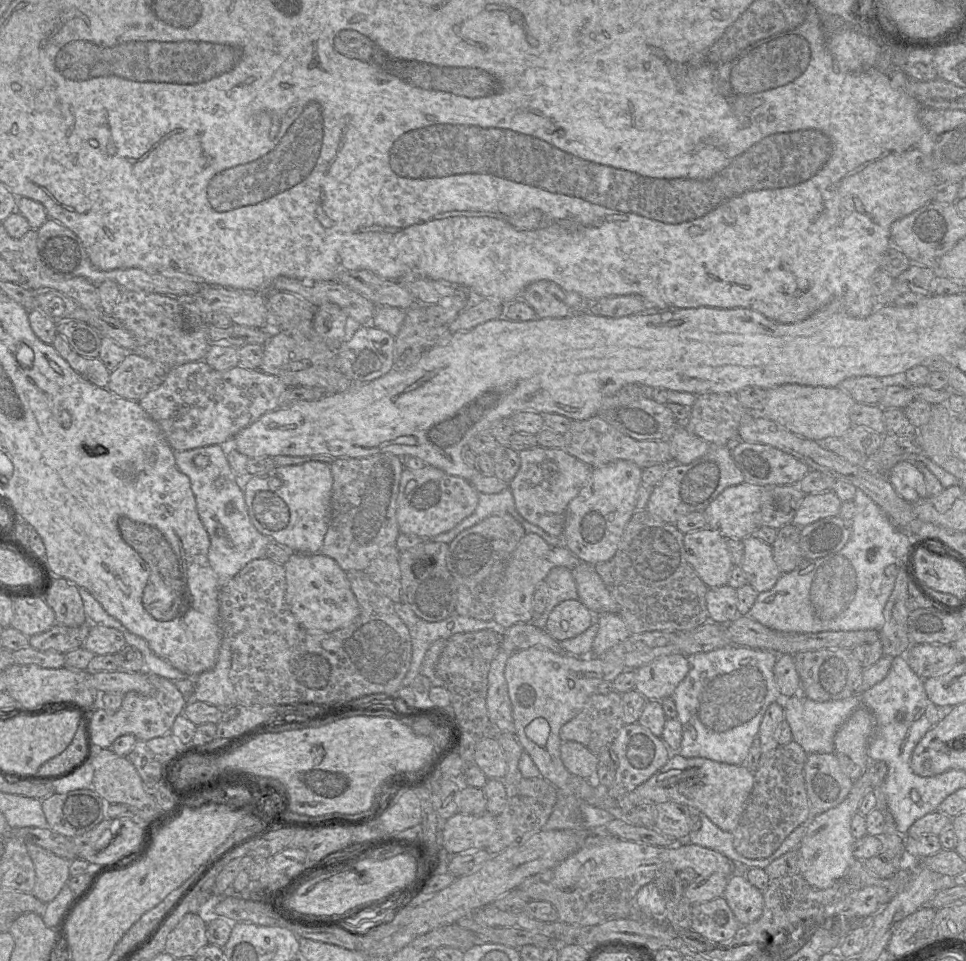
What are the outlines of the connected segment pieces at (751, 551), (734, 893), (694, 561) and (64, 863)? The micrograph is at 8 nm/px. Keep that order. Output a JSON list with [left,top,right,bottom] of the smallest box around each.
[[740,534,782,593],[723,873,763,925],[684,528,733,588],[26,843,70,903]]

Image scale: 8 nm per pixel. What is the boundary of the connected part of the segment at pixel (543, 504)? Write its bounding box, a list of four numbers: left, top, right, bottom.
[508,448,592,538]

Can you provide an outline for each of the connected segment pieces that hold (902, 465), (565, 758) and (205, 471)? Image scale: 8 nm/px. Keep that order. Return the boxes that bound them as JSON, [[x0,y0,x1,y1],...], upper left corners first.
[[887,461,929,503],[561,741,600,779],[174,444,271,588]]

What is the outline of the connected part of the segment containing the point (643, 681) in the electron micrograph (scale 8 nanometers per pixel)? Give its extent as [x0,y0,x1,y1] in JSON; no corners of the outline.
[635,653,689,701]

